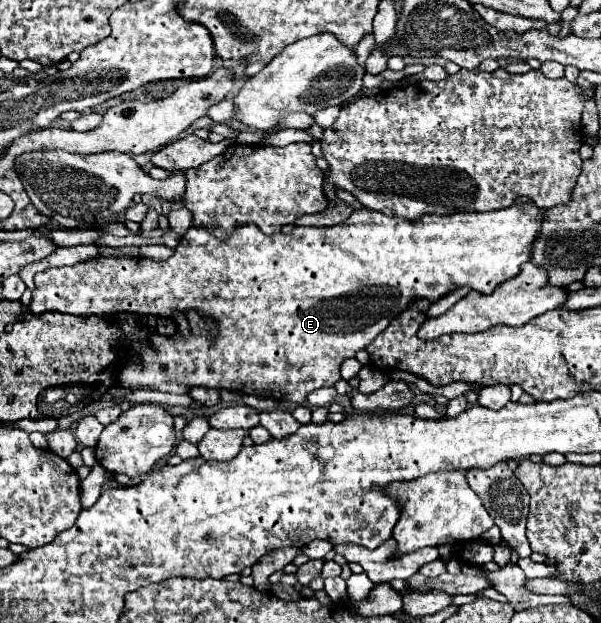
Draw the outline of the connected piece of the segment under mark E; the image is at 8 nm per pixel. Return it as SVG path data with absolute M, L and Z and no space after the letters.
M529 202L529 204L513 204L509 208L503 208L499 212L471 212L471 214L453 214L453 216L431 216L425 214L423 218L419 218L417 222L409 222L407 218L397 218L397 216L385 216L377 210L369 210L369 208L355 208L351 212L351 216L347 220L343 220L341 224L333 224L333 226L293 226L291 234L283 234L277 232L273 236L263 234L261 230L257 230L257 226L247 224L247 226L237 226L237 230L233 230L233 234L225 240L219 242L219 238L213 238L213 230L201 230L199 226L191 226L185 236L179 240L175 254L165 260L165 262L157 262L151 258L93 258L93 260L85 260L79 262L75 266L63 266L63 268L49 268L43 272L35 274L35 290L33 290L33 300L29 304L29 310L33 314L41 314L41 312L65 312L65 314L73 314L73 316L87 316L87 314L95 314L95 316L113 316L115 312L129 312L129 314L137 314L137 316L171 316L173 310L187 310L187 308L195 308L201 314L209 314L219 322L219 334L213 340L205 340L205 338L197 338L193 334L189 336L173 336L173 338L163 338L153 334L151 336L151 346L141 346L141 344L133 344L131 354L133 358L127 360L125 366L121 366L117 380L121 386L125 388L143 388L143 390L159 390L159 392L171 392L171 394L187 394L187 390L191 386L203 386L203 388L227 388L227 390L235 390L241 394L255 394L255 396L263 396L263 398L273 398L273 400L289 400L293 404L303 404L305 396L317 388L323 386L333 386L337 380L341 380L339 374L339 366L343 364L343 360L347 358L355 358L355 354L359 350L365 350L375 338L377 334L381 334L389 322L393 318L397 318L397 314L401 314L403 310L407 310L413 302L417 300L429 300L431 304L441 300L443 296L459 290L459 288L471 288L479 294L491 294L501 282L513 278L519 274L521 264L529 260L531 252L529 246L531 242L537 238L539 234L539 222L541 222L541 214L539 208Z

